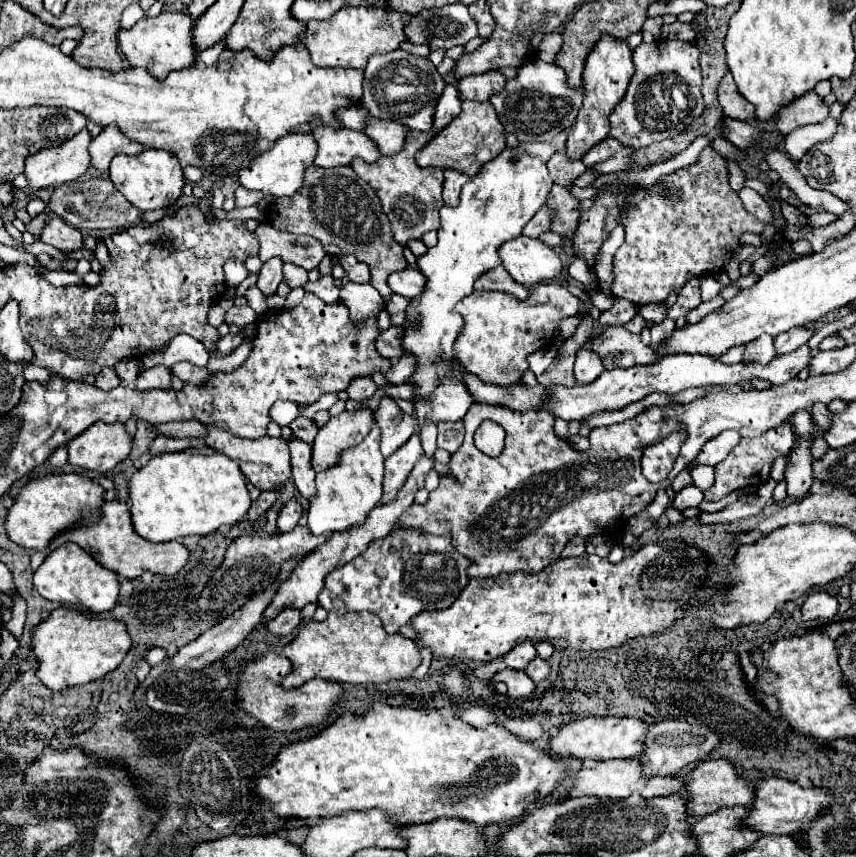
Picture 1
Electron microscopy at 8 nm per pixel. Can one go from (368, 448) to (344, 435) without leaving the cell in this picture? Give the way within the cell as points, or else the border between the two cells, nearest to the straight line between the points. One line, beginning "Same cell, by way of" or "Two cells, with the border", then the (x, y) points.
Two cells, with the border (327, 471), (327, 469), (331, 469), (331, 467), (339, 464), (340, 454), (359, 445), (367, 436), (367, 433), (371, 431), (371, 427), (376, 424)

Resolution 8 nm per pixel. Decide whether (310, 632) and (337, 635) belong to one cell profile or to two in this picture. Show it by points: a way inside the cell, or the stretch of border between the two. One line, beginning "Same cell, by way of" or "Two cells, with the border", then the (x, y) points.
Same cell, by way of (307, 640), (324, 645)

